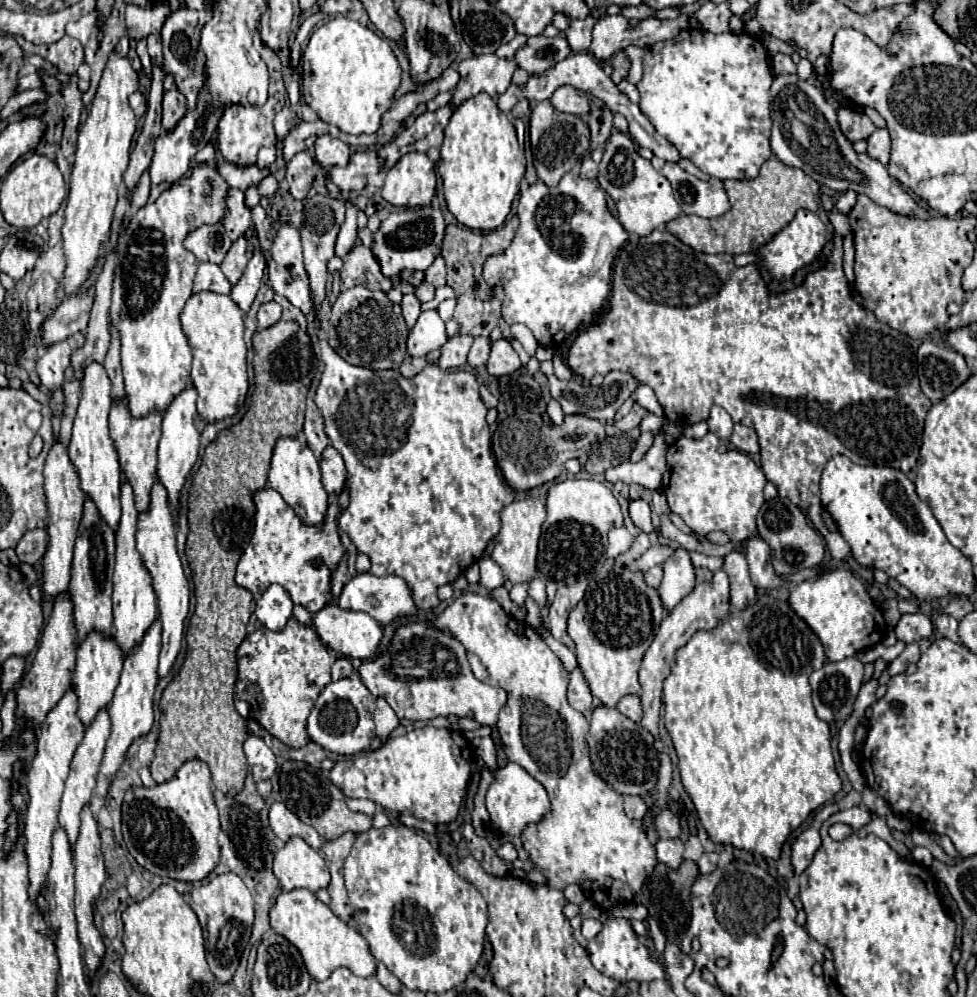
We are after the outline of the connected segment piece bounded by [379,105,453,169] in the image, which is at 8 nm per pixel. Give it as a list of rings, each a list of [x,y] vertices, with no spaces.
[[[447,105],[437,111],[421,113],[413,123],[403,127],[403,131],[389,143],[379,149],[379,155],[385,159],[385,169],[393,167],[401,155],[409,151],[427,151],[431,147],[439,147],[443,141],[443,129],[453,113],[453,107]]]

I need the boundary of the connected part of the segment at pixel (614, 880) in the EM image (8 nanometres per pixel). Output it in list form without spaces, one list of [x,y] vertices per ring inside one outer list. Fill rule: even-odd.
[[[463,593],[461,597],[457,597],[441,615],[435,617],[435,625],[441,631],[449,631],[465,645],[471,669],[479,681],[497,685],[507,691],[507,705],[500,711],[497,721],[505,753],[509,761],[521,765],[547,789],[551,801],[551,810],[541,823],[529,825],[521,835],[523,847],[529,853],[535,869],[545,875],[547,887],[561,891],[567,885],[575,883],[587,893],[587,899],[595,901],[603,909],[633,901],[641,893],[645,879],[653,873],[657,865],[655,847],[647,839],[643,823],[625,815],[623,795],[613,791],[591,769],[589,749],[585,741],[589,721],[581,711],[575,711],[567,703],[565,693],[569,673],[563,667],[561,659],[545,645],[537,631],[521,621],[517,623],[515,619],[511,619],[491,597],[481,597],[477,593]]]

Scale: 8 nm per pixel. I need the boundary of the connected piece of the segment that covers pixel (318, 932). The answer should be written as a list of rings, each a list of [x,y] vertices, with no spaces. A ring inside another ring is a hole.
[[[309,889],[281,891],[275,899],[275,905],[269,909],[269,921],[275,933],[289,939],[301,951],[307,971],[315,981],[325,981],[337,967],[347,967],[357,977],[369,977],[375,973],[377,961],[369,951],[369,943],[345,921],[341,921]]]

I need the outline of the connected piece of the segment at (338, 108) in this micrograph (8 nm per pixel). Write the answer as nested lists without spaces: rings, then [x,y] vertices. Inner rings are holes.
[[[337,15],[319,25],[303,51],[301,95],[305,103],[317,111],[321,121],[339,127],[343,133],[375,133],[381,115],[393,103],[399,81],[401,67],[389,43],[369,27],[345,15]]]

